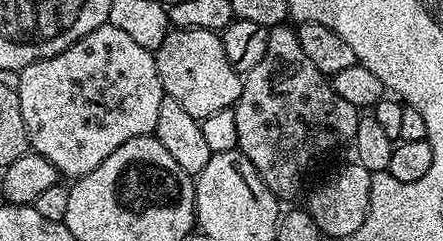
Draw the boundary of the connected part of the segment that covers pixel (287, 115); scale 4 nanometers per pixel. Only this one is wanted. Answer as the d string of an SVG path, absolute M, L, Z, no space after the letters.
M288 23L269 28L266 55L243 82L234 106L234 123L238 123L236 149L254 163L254 171L262 175L276 198L292 197L300 189L304 172L323 153L351 143L354 131L358 131L361 110L334 91L331 80L303 53L296 29Z

